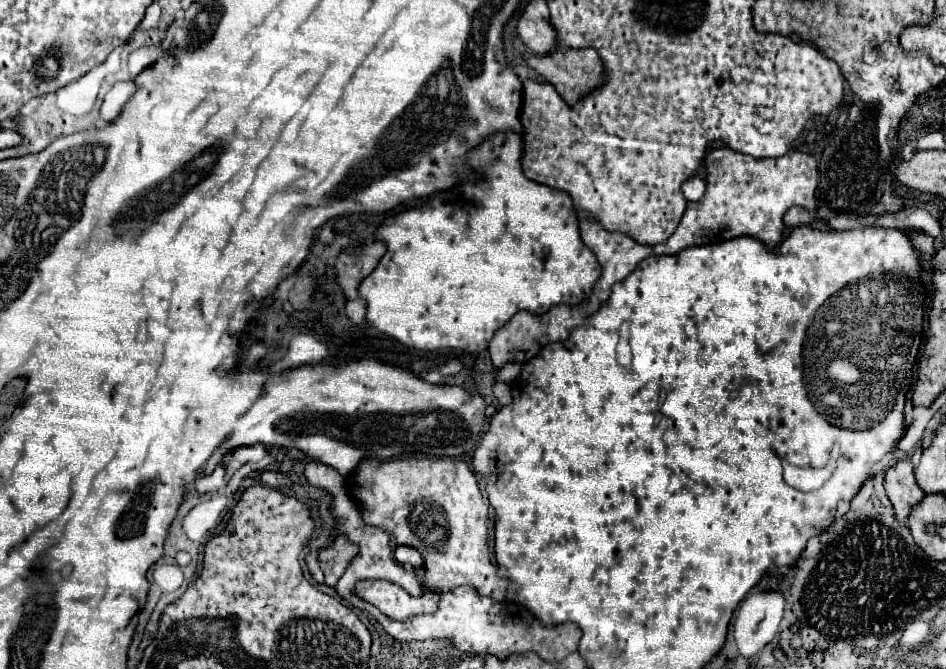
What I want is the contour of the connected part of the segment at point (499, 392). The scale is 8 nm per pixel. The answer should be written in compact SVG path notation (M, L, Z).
M496 380L496 382L494 382L494 396L496 396L496 400L498 400L500 406L506 406L506 404L512 400L512 398L510 398L510 386L508 386L506 382Z

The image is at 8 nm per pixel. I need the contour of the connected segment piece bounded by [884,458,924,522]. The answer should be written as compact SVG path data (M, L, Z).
M902 458L898 460L884 476L884 488L888 492L888 498L892 500L894 506L894 514L900 522L904 522L910 514L910 508L916 506L924 492L920 490L920 486L916 486L916 478L914 478L914 470L912 470L912 462L910 458Z

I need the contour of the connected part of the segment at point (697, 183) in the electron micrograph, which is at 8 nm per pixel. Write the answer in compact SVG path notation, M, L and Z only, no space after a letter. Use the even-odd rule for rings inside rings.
M698 176L682 182L682 194L684 194L686 200L700 200L704 196L704 190L706 190L706 184Z

